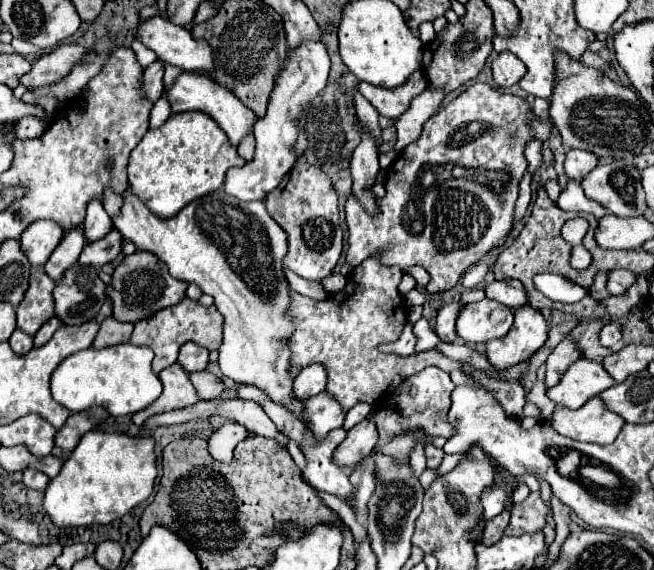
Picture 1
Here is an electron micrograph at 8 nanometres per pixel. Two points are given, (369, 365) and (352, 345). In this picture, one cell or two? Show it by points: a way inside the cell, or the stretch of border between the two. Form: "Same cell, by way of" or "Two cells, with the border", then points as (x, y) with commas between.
Same cell, by way of (357, 356)

